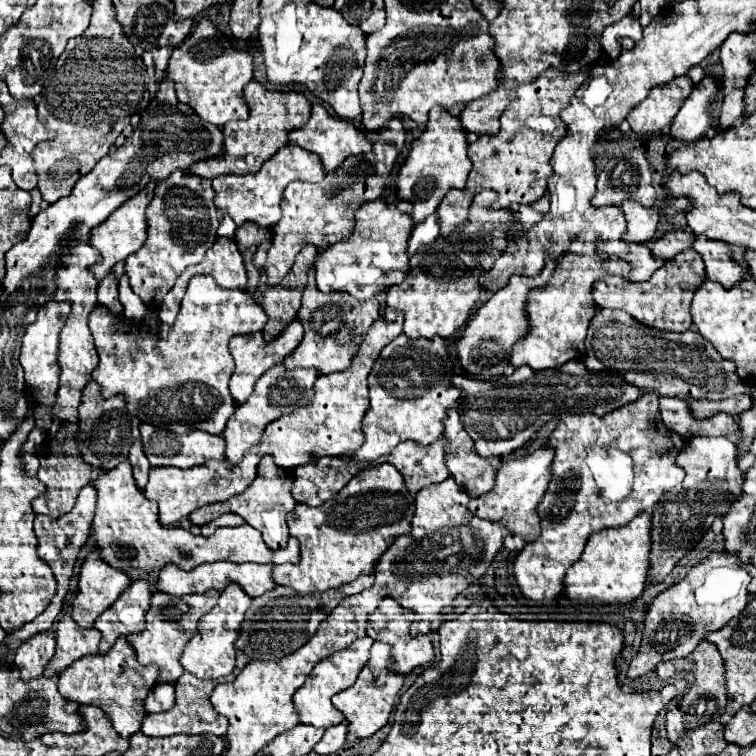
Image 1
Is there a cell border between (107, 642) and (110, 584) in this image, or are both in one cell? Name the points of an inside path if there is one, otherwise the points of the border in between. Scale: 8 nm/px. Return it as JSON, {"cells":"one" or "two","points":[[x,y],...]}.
{"cells":"two","points":[[93,627],[98,616],[101,616],[102,612],[105,612],[117,600],[117,597],[130,587],[133,581]]}

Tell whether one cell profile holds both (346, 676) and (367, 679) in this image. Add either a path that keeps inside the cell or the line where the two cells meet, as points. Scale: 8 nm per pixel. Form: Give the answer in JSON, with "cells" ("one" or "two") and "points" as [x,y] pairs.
{"cells":"two","points":[[344,718],[343,713],[334,706],[332,696],[346,688],[350,688],[350,686],[356,683],[358,674],[368,663],[370,650],[375,641]]}

